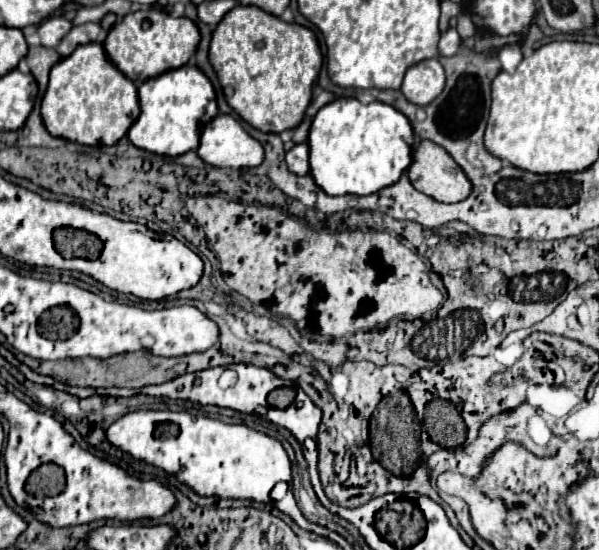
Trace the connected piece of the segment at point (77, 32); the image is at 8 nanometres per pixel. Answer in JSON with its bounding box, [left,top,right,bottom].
[56,24,100,58]

